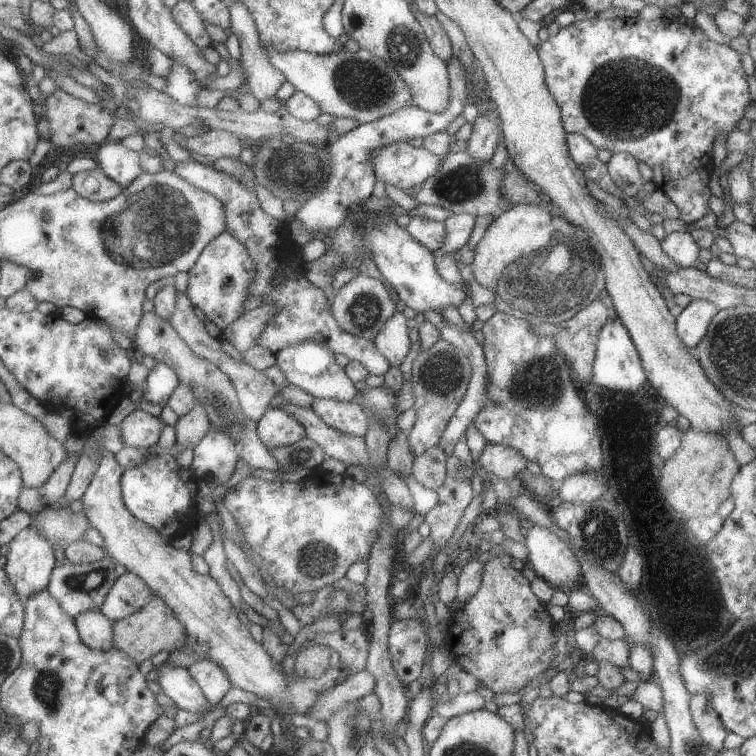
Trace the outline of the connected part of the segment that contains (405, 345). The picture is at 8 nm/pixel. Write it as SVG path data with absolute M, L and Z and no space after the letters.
M398 312L376 338L377 346L393 366L402 366L412 352L410 331L413 325L413 322L406 318L406 314Z

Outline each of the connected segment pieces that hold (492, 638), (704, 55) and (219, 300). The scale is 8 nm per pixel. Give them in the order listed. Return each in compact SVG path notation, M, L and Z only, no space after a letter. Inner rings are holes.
M508 554L494 556L485 566L483 584L470 602L462 603L452 616L447 637L451 652L456 662L494 693L518 692L520 688L528 686L538 674L546 672L554 660L554 647L557 638L554 637L556 623L546 612L546 604L542 604L532 588L530 582L524 578L522 571L514 570L512 558Z
M596 17L583 21L577 20L574 24L562 28L556 36L537 42L536 47L538 56L541 57L542 64L545 66L545 82L560 107L562 124L567 133L580 133L586 136L597 149L610 150L612 154L627 153L634 156L638 162L648 164L653 170L652 181L655 188L662 190L668 196L668 199L678 208L681 219L685 223L692 224L711 211L708 202L713 196L709 181L711 170L714 167L712 157L714 140L716 136L728 135L736 128L738 122L744 117L744 108L751 102L746 79L748 75L742 68L742 58L739 52L728 45L721 45L711 40L700 27L694 28L685 23L679 23L678 20L671 21L666 17L652 21L631 17L606 20Z
M226 231L210 242L198 264L190 271L188 294L200 312L204 312L221 330L228 330L246 310L246 300L252 296L250 286L256 282L258 264L250 250L237 236Z

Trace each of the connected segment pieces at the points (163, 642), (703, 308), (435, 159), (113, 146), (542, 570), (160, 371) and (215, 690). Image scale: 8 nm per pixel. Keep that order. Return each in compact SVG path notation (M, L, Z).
M154 592L150 604L144 610L115 622L114 628L116 629L116 649L130 654L138 664L142 664L146 660L152 660L156 654L164 652L164 650L169 652L180 650L188 642L186 626L178 620L178 616L166 604L166 600L160 598L156 592Z
M693 299L675 318L675 330L679 340L691 351L697 348L700 340L706 335L712 318L719 309L703 299Z
M408 141L378 148L372 154L380 181L388 182L404 191L424 185L436 176L446 160L425 146L416 148Z
M109 140L102 144L99 160L102 170L128 188L144 173L141 158L143 153L130 150L121 141Z
M534 523L522 542L530 552L527 565L536 572L537 577L566 592L576 587L583 588L581 564L577 556L550 529Z
M158 363L150 372L148 391L144 394L145 400L152 404L160 404L162 408L168 406L174 392L182 386L182 378L170 364Z
M202 659L194 663L190 670L194 678L200 682L208 700L214 705L220 704L226 698L226 694L235 687L229 671L214 659Z

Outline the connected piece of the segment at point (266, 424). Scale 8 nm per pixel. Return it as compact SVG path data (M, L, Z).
M270 409L260 420L260 436L270 450L292 446L309 436L306 426L288 410Z

